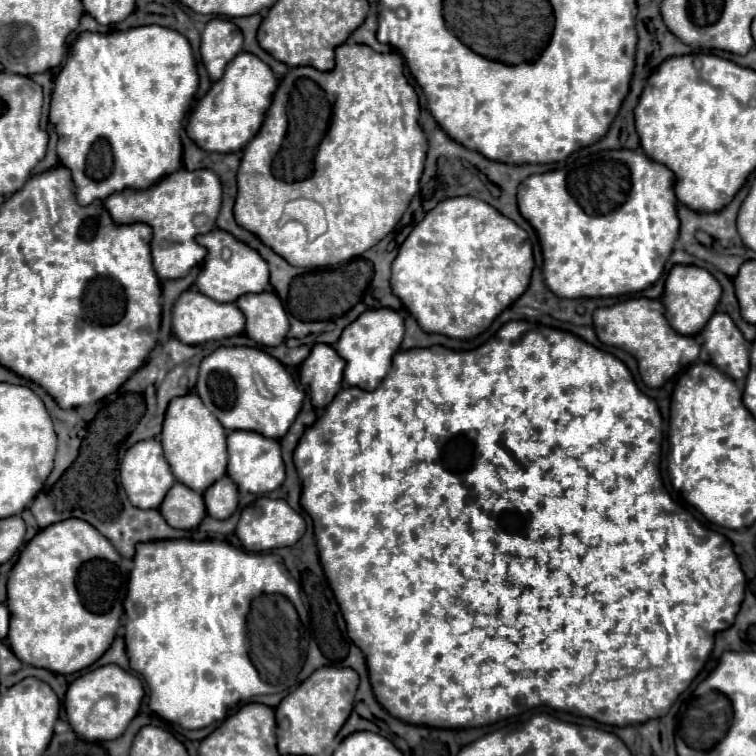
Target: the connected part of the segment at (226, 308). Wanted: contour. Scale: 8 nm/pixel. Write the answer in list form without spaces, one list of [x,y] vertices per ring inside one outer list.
[[[189,289],[183,291],[173,307],[173,335],[187,343],[187,345],[199,345],[213,339],[223,339],[241,333],[245,327],[245,317],[241,317],[241,309],[237,309],[235,303],[219,303],[211,297],[205,297],[203,293]]]

